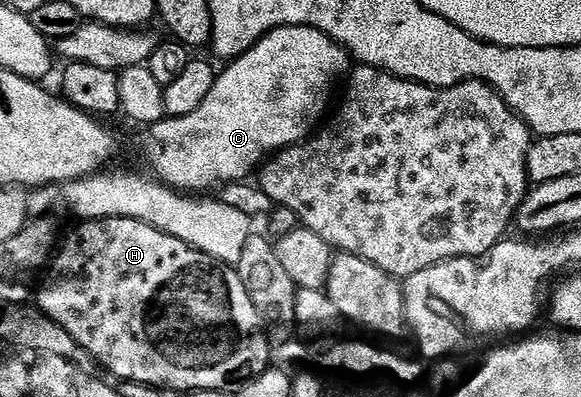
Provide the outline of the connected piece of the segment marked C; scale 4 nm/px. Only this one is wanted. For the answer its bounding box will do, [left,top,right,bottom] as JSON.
[144,25,350,195]

